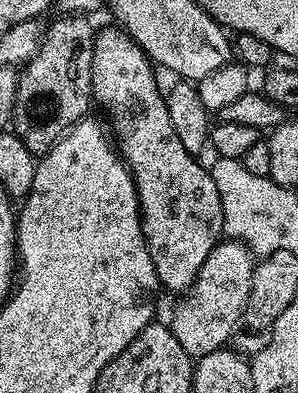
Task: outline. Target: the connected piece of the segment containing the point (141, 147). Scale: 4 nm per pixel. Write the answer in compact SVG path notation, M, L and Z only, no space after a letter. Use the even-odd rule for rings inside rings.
M115 24L110 25L104 30L100 29L95 35L91 96L94 105L100 106L111 117L110 133L117 139L119 157L126 162L127 169L131 171L135 181L143 235L159 277L159 285L164 291L186 292L197 280L197 272L201 272L201 264L205 264L205 256L209 256L209 252L213 252L213 248L221 240L223 234L221 196L217 192L217 184L213 180L210 169L206 165L202 166L199 163L200 159L188 152L185 144L181 144L177 132L173 132L173 120L169 120L167 99L161 90L159 94L159 82L155 79L157 70L151 59L132 40L126 30Z

